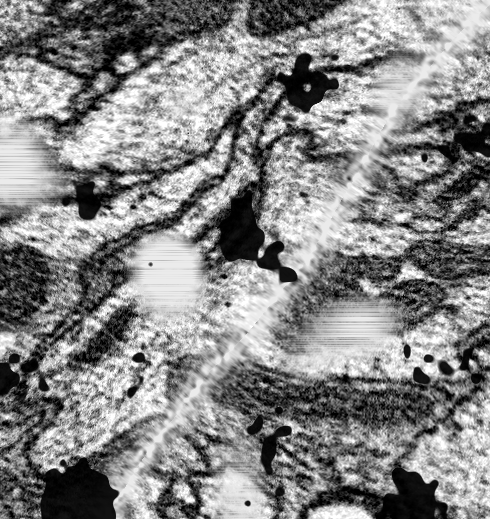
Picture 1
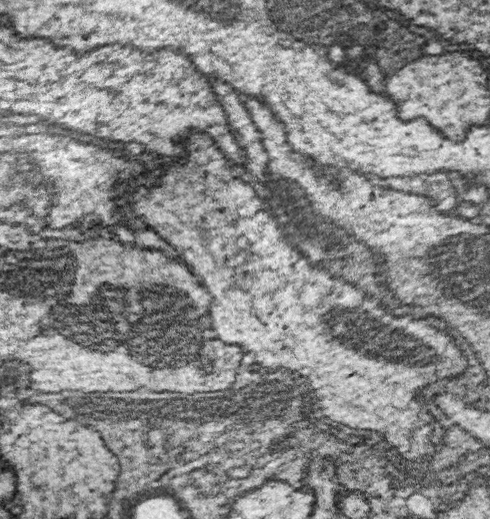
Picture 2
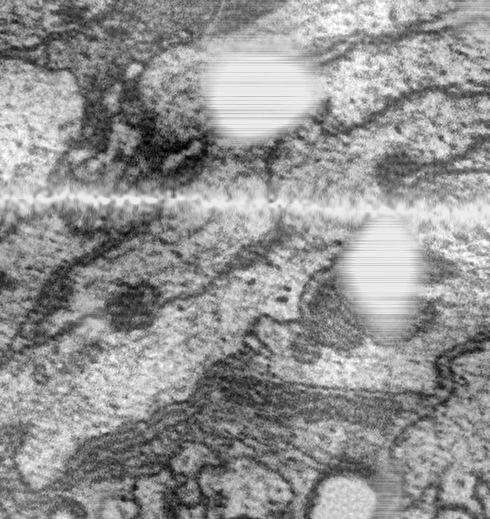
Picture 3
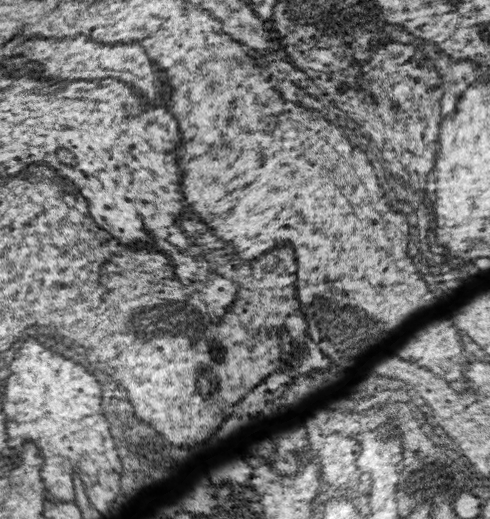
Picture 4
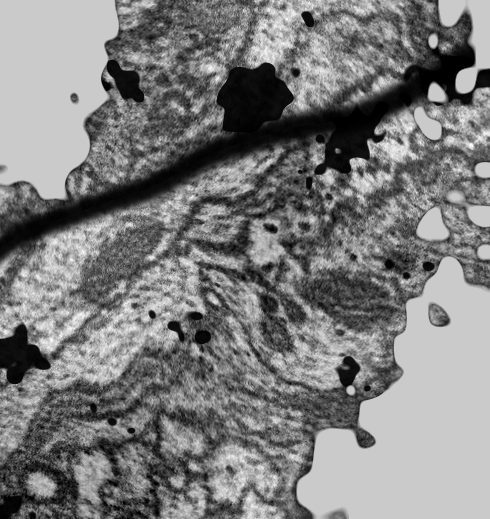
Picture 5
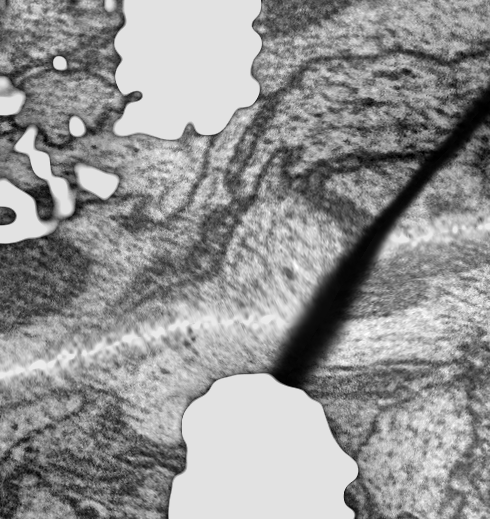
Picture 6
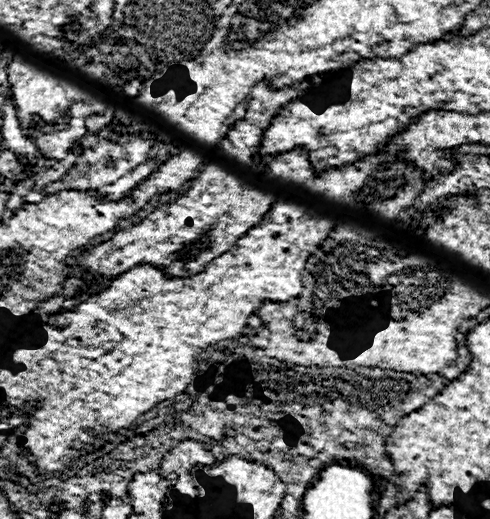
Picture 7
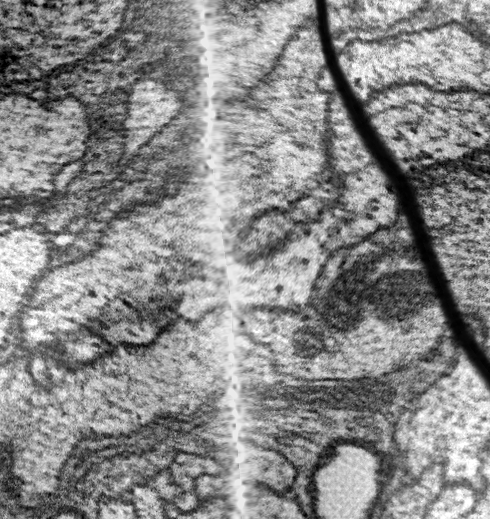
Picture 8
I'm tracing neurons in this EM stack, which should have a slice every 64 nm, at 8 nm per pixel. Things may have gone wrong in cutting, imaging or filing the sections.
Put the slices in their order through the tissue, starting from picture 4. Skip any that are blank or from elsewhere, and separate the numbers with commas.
4, 5, 8, 3, 7, 1, 2, 6

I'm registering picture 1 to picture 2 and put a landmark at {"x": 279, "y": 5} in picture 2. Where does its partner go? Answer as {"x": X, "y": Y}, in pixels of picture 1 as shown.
{"x": 217, "y": 2}

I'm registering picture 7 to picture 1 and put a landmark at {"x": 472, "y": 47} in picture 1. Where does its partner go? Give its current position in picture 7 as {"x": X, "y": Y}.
{"x": 446, "y": 61}

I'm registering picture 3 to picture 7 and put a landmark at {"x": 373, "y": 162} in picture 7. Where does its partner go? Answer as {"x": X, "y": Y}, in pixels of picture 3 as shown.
{"x": 376, "y": 138}

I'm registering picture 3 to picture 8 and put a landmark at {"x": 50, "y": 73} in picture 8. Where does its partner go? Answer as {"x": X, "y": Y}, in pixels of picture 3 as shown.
{"x": 49, "y": 41}

